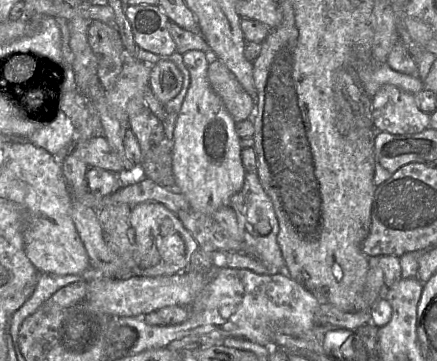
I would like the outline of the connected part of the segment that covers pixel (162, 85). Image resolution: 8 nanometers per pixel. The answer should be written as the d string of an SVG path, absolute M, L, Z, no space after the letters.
M160 60L150 66L150 88L156 98L166 104L180 93L183 75L170 60Z

